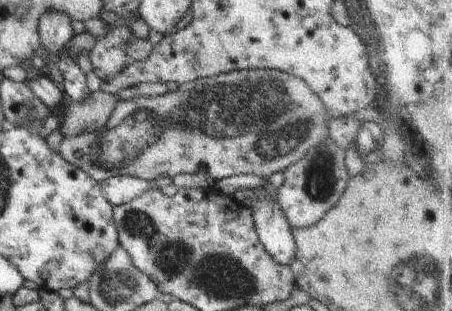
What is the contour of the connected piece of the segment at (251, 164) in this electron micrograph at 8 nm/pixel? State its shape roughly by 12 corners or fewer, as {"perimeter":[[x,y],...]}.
{"perimeter":[[280,70],[119,100],[59,153],[99,183],[268,179],[328,138]]}

